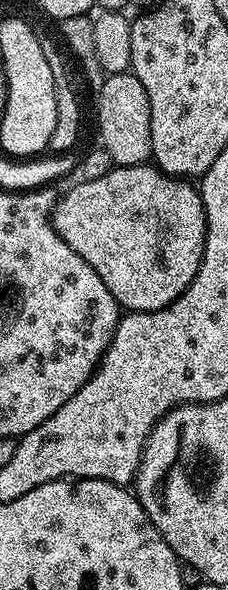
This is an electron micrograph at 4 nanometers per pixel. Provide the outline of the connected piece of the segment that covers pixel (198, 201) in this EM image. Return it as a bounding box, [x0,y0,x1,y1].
[52,163,204,312]

